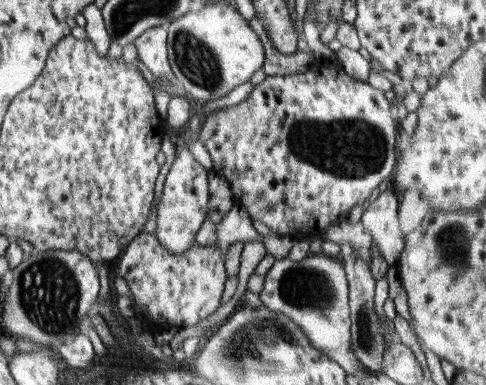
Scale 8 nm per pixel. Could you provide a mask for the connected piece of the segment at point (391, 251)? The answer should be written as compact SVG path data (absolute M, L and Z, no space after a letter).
M391 189L381 192L364 205L365 211L360 218L365 230L372 234L376 257L382 254L389 266L398 264L405 245L405 234L398 220L399 199Z

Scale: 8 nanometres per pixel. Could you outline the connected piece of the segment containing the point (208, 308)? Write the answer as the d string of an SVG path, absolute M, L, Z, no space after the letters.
M140 233L131 240L118 259L118 271L128 284L133 304L144 308L148 322L183 326L196 325L218 310L227 276L218 246L192 243L184 253L168 251L156 233Z

